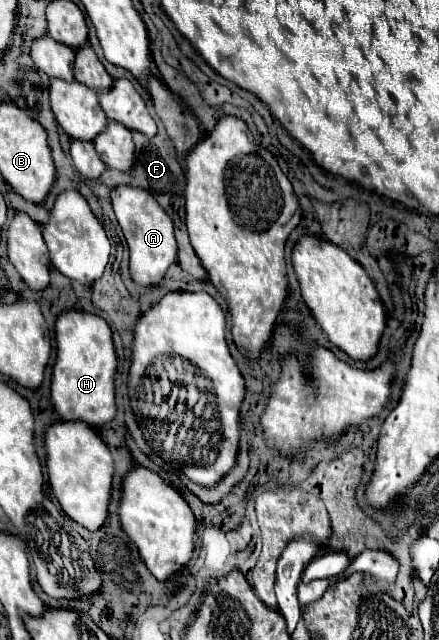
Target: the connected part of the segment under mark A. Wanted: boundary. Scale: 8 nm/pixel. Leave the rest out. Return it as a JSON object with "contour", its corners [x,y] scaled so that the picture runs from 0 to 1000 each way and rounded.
{"contour":[[[273,289],[255,298],[255,323],[296,389],[296,430],[305,442],[333,452],[355,448],[378,430],[383,417],[401,408],[401,373],[383,333],[342,302],[296,289]]]}

